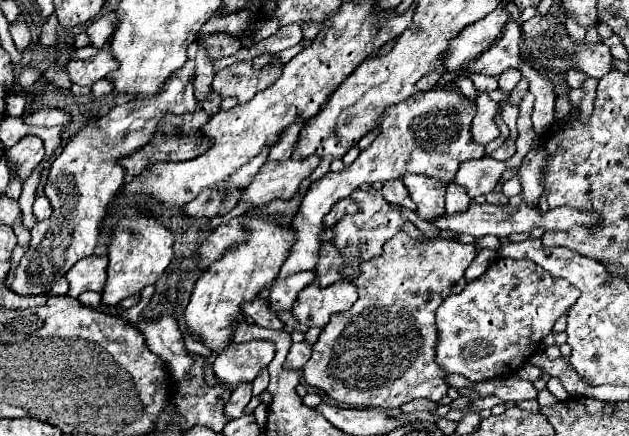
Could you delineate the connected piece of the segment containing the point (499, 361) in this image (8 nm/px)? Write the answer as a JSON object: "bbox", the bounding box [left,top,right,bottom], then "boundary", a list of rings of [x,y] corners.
{"bbox":[435,259,579,381],"boundary":[[[497,259],[491,267],[475,281],[467,283],[467,287],[447,297],[437,311],[437,327],[439,327],[439,343],[435,345],[437,363],[447,373],[469,375],[469,381],[483,381],[493,379],[499,375],[513,375],[517,373],[529,357],[539,349],[539,343],[545,335],[551,333],[555,321],[569,311],[575,301],[579,299],[579,291],[567,283],[565,279],[553,277],[543,267],[535,265],[529,259]]]}

